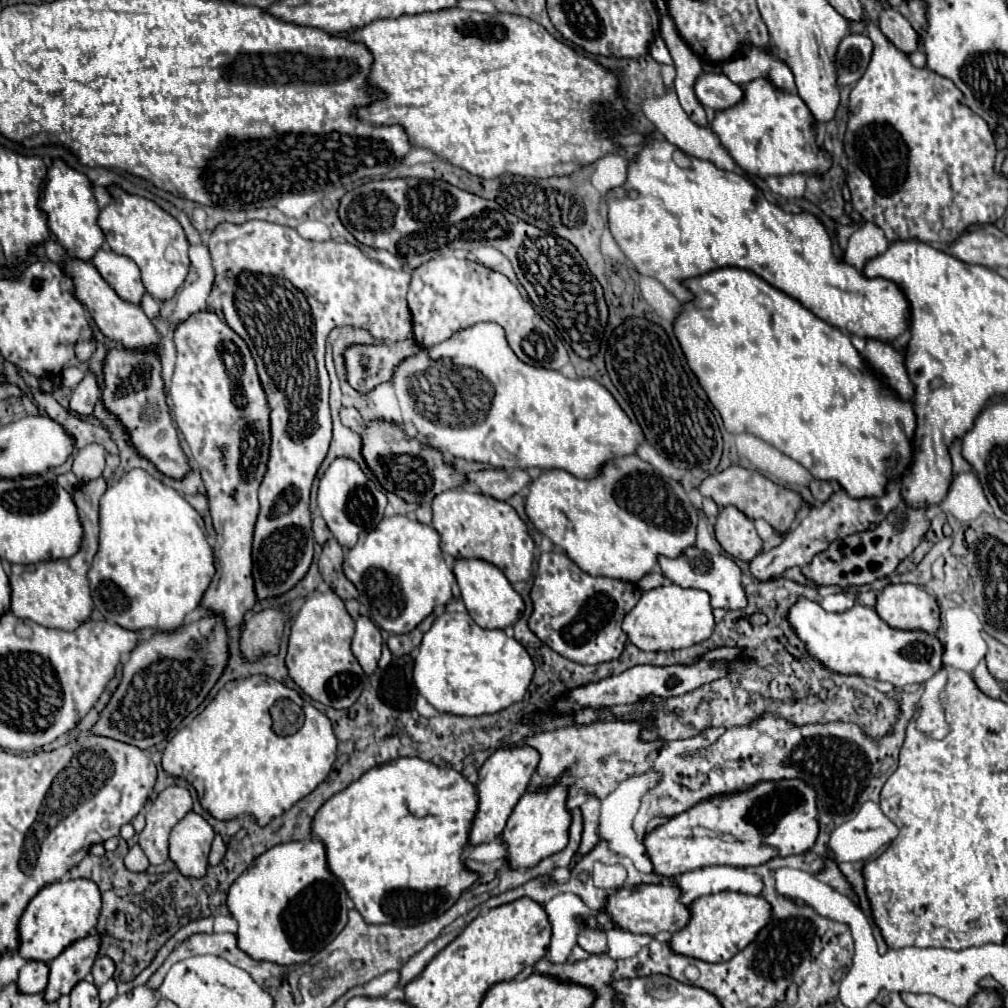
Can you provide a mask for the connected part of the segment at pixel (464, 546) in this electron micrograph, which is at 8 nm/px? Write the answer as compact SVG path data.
M463 487L449 489L433 499L433 523L441 533L441 549L455 559L483 559L499 567L511 583L527 581L533 571L535 543L525 523L505 501Z

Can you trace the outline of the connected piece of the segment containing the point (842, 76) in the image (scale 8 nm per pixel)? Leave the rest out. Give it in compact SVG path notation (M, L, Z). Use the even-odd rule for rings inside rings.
M851 33L843 37L837 51L837 75L839 85L851 85L859 81L869 65L873 43L865 33Z

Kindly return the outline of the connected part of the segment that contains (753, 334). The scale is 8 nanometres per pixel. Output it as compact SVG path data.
M721 267L721 269L715 269L701 277L685 279L683 285L691 291L693 299L683 303L681 313L675 317L673 331L685 353L685 359L689 361L689 369L695 373L699 385L705 389L713 407L721 413L723 425L729 433L751 433L751 435L767 441L769 445L773 445L787 457L799 461L815 479L837 481L851 497L857 497L857 499L859 497L879 497L885 493L885 485L887 485L889 477L901 477L901 473L909 467L909 441L911 441L911 437L915 433L915 425L917 425L913 407L911 407L911 403L897 399L897 395L875 373L871 373L865 367L865 361L861 359L857 349L851 345L847 335L843 335L837 327L825 323L817 315L813 315L799 301L791 299L783 291L771 287L761 277L757 277L755 273L745 271L745 269Z

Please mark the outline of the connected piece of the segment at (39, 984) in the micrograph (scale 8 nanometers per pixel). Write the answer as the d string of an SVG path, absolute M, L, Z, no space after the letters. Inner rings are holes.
M27 961L19 971L17 989L19 993L41 993L47 985L49 967L41 961Z

